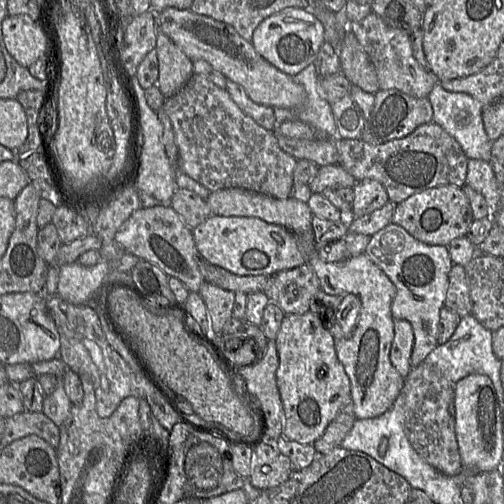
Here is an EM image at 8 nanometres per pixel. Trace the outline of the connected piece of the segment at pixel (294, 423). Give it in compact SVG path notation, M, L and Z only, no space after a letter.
M315 313L287 314L281 324L275 344L279 356L276 382L282 410L282 436L300 444L311 444L319 439L338 411L351 401L351 384L335 350L335 339L322 319Z

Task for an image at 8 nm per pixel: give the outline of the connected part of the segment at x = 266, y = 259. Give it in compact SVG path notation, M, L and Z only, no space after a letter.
M210 215L192 229L199 256L208 263L239 276L270 277L281 271L306 264L317 253L314 233L294 232L256 217L223 217Z

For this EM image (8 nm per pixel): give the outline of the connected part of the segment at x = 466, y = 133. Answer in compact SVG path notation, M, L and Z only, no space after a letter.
M437 82L427 96L433 109L432 122L441 126L461 146L468 159L490 161L492 141L488 138L482 119L482 105L467 93L449 92Z

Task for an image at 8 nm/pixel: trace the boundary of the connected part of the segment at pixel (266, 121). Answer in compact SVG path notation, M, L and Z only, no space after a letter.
M227 81L225 90L240 110L251 117L259 126L269 131L275 129L274 108L255 103L242 86L233 81Z

